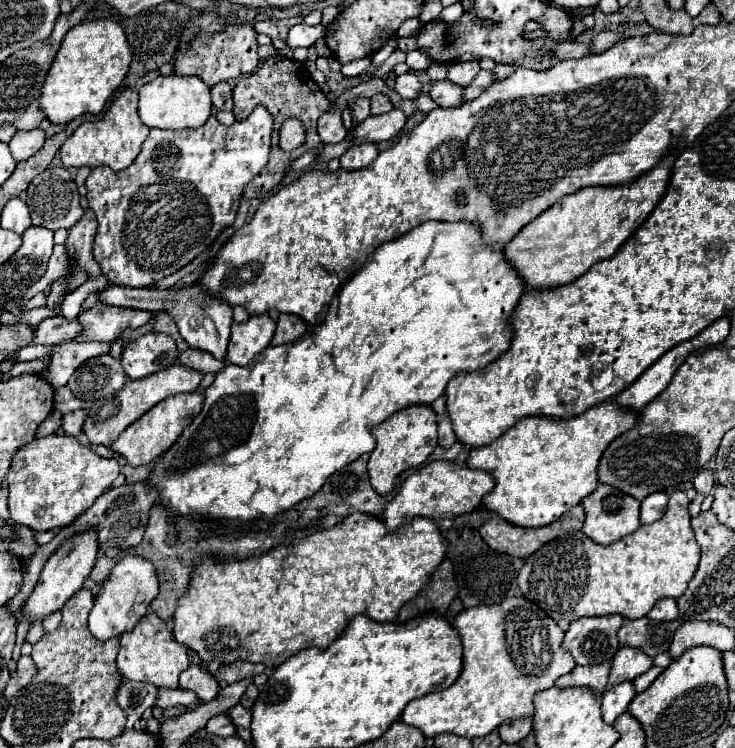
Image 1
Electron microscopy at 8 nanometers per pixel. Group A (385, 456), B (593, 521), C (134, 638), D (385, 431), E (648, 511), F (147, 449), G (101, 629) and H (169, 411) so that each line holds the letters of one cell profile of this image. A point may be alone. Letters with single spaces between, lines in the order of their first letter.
A D
B
C
E
F H
G

